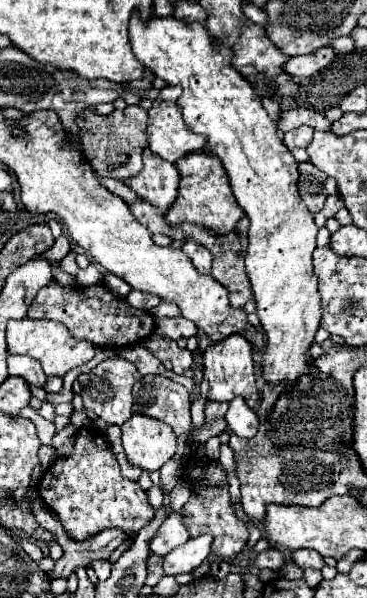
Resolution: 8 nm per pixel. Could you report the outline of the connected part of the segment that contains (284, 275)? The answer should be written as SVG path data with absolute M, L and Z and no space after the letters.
M151 17L143 25L139 23L131 27L129 39L133 45L135 57L147 69L151 69L157 77L165 79L169 85L179 85L183 89L179 105L183 109L185 123L195 133L207 135L207 149L221 159L229 175L233 193L251 221L245 267L247 267L247 275L255 293L257 315L267 335L267 347L261 359L261 367L263 367L261 371L263 371L263 379L271 387L277 387L281 385L281 381L285 381L285 389L291 389L291 385L295 385L299 377L307 373L315 373L315 365L311 363L311 357L305 353L313 345L313 339L321 321L321 305L319 305L321 297L317 291L317 277L311 263L317 225L313 221L313 215L309 213L309 209L303 205L299 197L299 189L297 189L299 163L295 161L291 151L285 147L283 139L277 135L277 127L273 119L267 115L267 111L263 109L261 97L231 65L231 49L221 47L219 51L217 45L213 47L213 37L207 33L207 27L203 27L203 23L185 25L183 21L175 17L163 17L163 19Z

